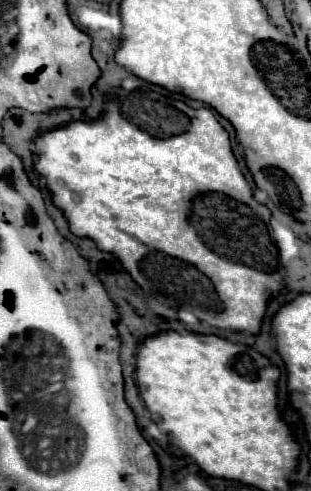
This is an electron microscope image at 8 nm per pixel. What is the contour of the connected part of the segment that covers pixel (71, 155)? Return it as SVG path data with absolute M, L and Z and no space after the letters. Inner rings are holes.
M123 88L111 92L109 106L103 112L99 120L93 122L71 122L65 128L57 128L53 132L45 132L37 138L37 148L41 150L41 156L35 162L35 170L47 178L47 186L53 194L53 204L65 212L65 218L69 222L69 228L75 236L87 236L95 240L99 250L115 252L121 264L127 268L131 278L151 296L155 296L161 304L175 308L175 310L187 310L195 314L201 322L207 322L213 328L229 328L237 332L249 332L259 334L261 320L265 318L267 304L273 292L287 292L285 276L279 272L279 252L269 236L269 220L271 212L265 204L257 202L253 198L253 190L247 184L245 176L239 170L237 158L231 150L231 140L227 130L217 122L213 112L209 108L193 110L189 106L171 106L171 100L163 100L165 96L155 94L153 90L133 90L127 92Z

